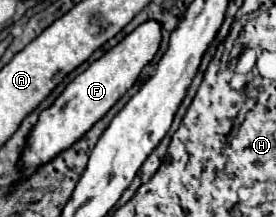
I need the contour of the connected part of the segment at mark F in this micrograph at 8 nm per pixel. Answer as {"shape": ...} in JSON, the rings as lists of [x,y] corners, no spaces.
{"shape":[[[146,20],[134,32],[130,32],[120,44],[108,50],[102,58],[88,66],[82,74],[78,74],[64,92],[56,98],[56,102],[40,112],[38,124],[32,128],[28,136],[28,146],[22,154],[22,174],[32,174],[38,166],[52,160],[62,150],[70,148],[78,138],[82,138],[96,120],[100,120],[140,78],[144,66],[156,56],[162,42],[162,24],[158,20]]]}

